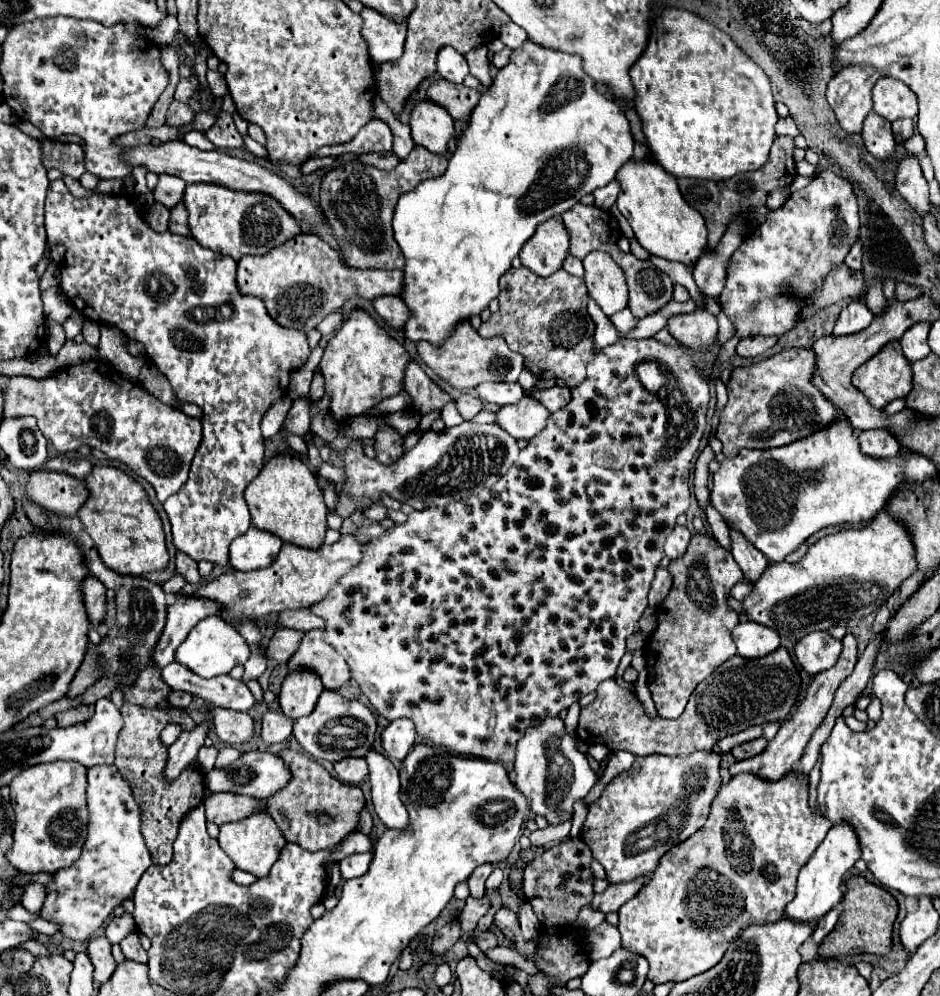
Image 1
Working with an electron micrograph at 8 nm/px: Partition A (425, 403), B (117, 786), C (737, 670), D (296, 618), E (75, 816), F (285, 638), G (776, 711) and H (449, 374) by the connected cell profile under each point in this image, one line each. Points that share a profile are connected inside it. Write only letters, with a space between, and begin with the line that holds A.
A
B
C G
D
E
F
H

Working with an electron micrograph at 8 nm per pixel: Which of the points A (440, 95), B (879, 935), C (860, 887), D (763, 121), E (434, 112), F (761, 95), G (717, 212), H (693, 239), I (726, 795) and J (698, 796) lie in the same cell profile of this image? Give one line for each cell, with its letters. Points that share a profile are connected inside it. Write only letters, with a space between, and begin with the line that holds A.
A
B C
D F
E
G
H
I
J

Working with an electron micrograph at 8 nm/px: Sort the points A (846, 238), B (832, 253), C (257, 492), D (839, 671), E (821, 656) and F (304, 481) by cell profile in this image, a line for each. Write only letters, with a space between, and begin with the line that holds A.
A B
C F
D
E

